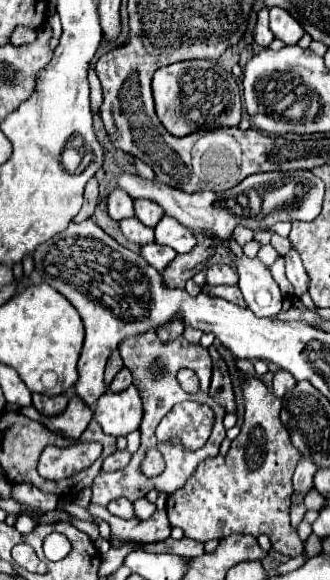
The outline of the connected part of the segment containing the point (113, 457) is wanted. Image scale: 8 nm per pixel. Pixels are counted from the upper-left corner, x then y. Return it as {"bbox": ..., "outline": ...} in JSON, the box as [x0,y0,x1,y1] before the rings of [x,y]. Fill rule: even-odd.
{"bbox":[102,450,130,472],"outline":[[[118,450],[118,452],[110,454],[110,456],[104,460],[102,472],[116,472],[116,470],[124,468],[128,462],[130,462],[130,452],[128,452],[128,450],[124,450],[124,452]]]}

